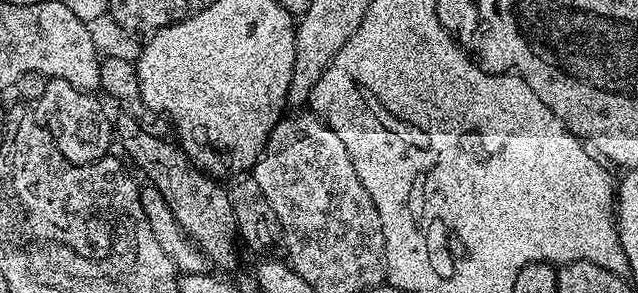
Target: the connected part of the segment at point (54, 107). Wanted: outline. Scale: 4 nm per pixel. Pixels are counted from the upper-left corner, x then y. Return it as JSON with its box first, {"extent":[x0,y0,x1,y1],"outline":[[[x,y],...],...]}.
{"extent":[35,79,114,163],"outline":[[[49,79],[43,89],[43,97],[36,101],[35,111],[40,122],[51,132],[59,153],[63,153],[69,163],[97,163],[106,158],[108,151],[105,150],[108,149],[109,142],[114,142],[114,124],[105,116],[97,97],[62,79]]]}

